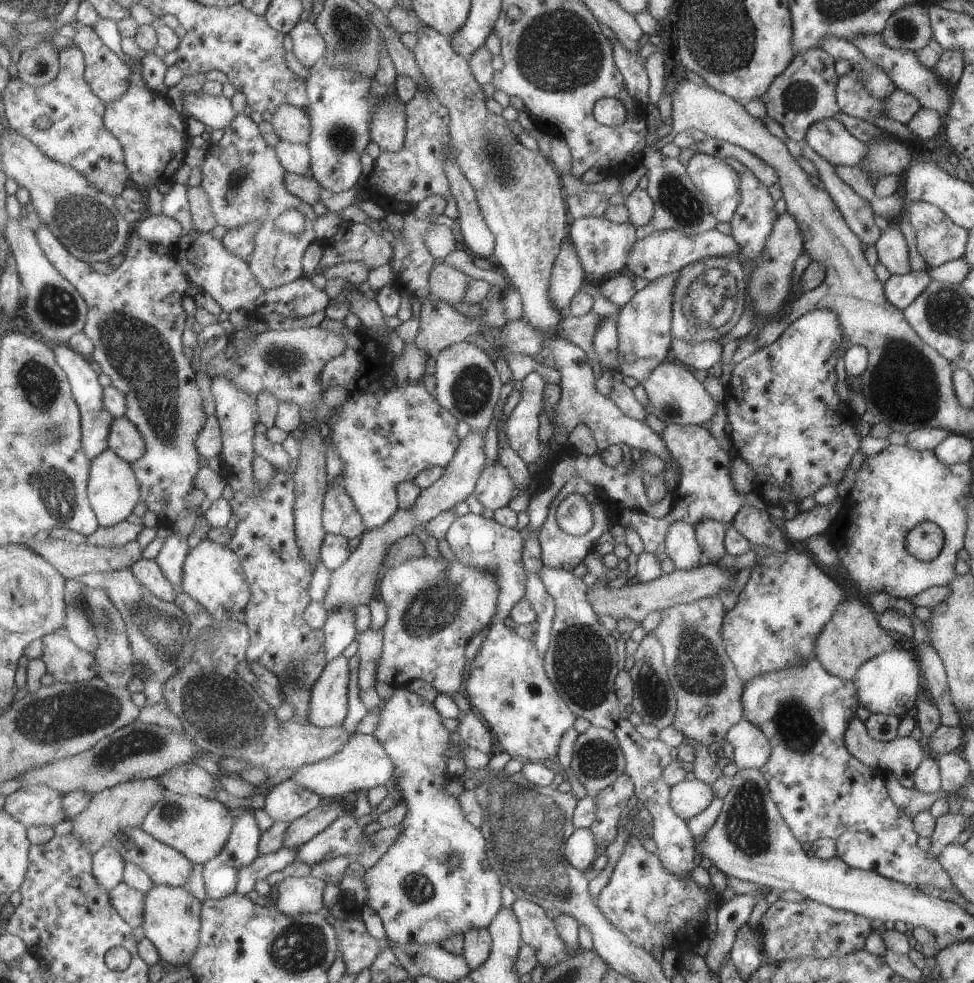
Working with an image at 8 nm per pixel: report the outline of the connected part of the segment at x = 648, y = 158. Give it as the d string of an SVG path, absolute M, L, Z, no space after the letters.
M654 142L643 150L643 164L648 169L648 194L654 201L654 216L648 224L636 229L638 239L644 239L654 232L662 230L677 230L682 236L700 236L704 232L716 229L718 220L712 214L706 198L692 182L687 171L687 165L677 158L665 157L660 153L659 144Z

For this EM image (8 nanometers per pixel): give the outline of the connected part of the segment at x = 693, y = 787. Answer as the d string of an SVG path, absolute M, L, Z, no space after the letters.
M684 779L680 784L671 786L670 806L686 821L706 810L715 798L711 785L698 779Z

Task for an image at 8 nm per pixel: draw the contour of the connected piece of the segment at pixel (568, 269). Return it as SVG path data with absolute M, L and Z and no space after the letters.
M571 238L566 239L557 260L551 286L552 302L564 314L565 319L572 314L572 303L580 294L580 286L586 276L581 266L576 244Z

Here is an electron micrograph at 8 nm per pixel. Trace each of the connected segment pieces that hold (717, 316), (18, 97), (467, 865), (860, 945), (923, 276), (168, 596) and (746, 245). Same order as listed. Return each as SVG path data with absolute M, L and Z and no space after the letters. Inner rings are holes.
M737 256L703 258L678 271L672 295L672 334L684 342L700 343L726 336L749 306L746 274Z
M78 46L61 49L61 72L60 76L46 84L46 86L34 86L28 84L21 76L13 78L8 85L8 88L3 92L3 113L10 125L30 138L48 153L48 156L54 160L60 160L64 164L74 166L76 170L84 172L86 176L95 184L100 190L104 190L108 194L115 197L120 196L126 187L133 185L131 180L130 168L127 163L127 152L124 150L124 143L112 132L105 123L105 116L107 113L107 104L92 90L92 85L87 79L87 53L83 48ZM48 116L51 119L51 126L42 130L38 128L38 118Z
M406 687L395 688L394 698L386 702L376 738L386 746L395 760L394 783L408 803L408 816L402 824L398 842L390 847L388 854L368 871L366 882L370 886L369 906L384 919L393 943L440 944L444 946L452 936L472 932L474 928L491 928L496 917L503 911L502 888L506 883L502 874L491 862L490 841L487 834L468 820L460 797L450 795L446 783L452 779L450 756L446 754L453 744L452 732L444 724L445 716L435 702L426 700L420 692L410 692ZM456 856L462 858L460 868L454 866Z
M810 899L802 902L778 900L762 915L759 929L762 935L762 950L770 956L772 964L794 958L828 959L846 956L864 949L866 938L873 931L866 916L835 909Z
M922 270L922 272L910 271L905 275L892 275L883 284L886 300L892 306L904 310L916 300L916 297L932 281L928 270Z
M157 558L139 560L131 569L138 576L138 580L151 588L156 596L160 596L162 600L167 600L170 603L176 602L180 590L176 588L175 584L172 584Z
M746 168L742 172L741 179L739 186L741 200L732 220L729 222L731 224L730 235L739 244L742 257L758 260L760 254L764 252L764 244L766 244L768 236L772 234L774 223L779 215L774 206L774 198L768 193L768 187L752 174L750 168Z

